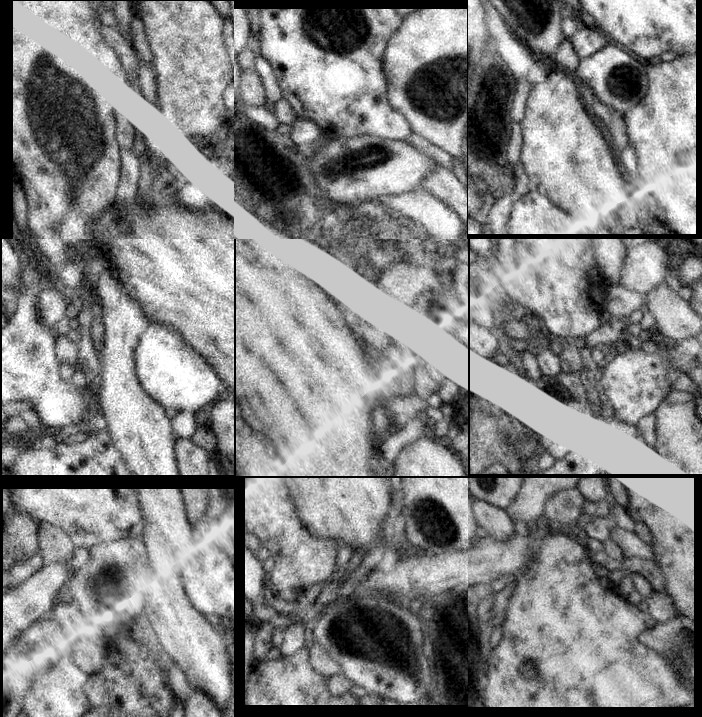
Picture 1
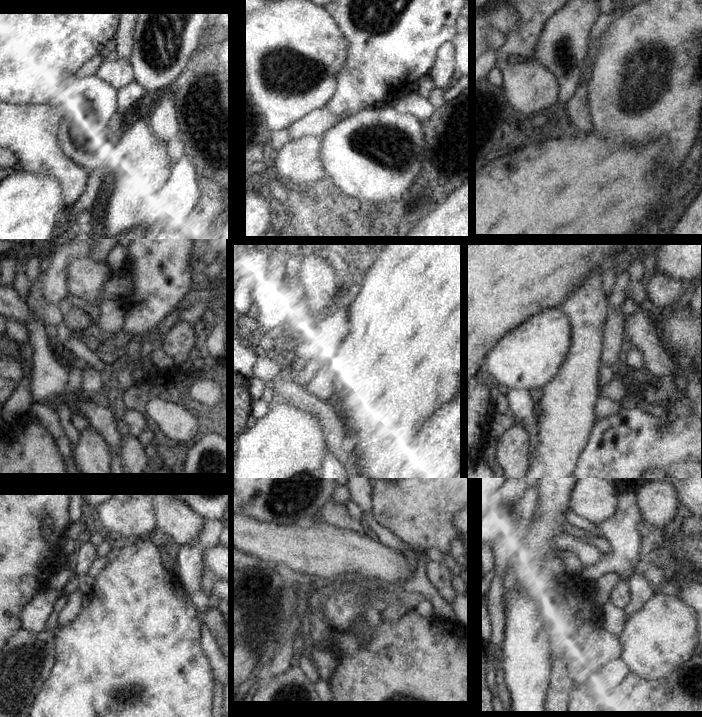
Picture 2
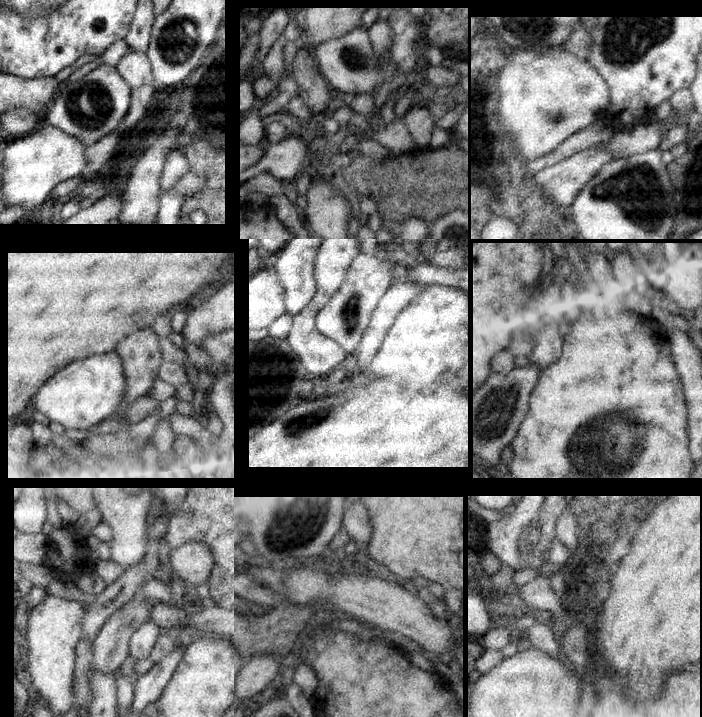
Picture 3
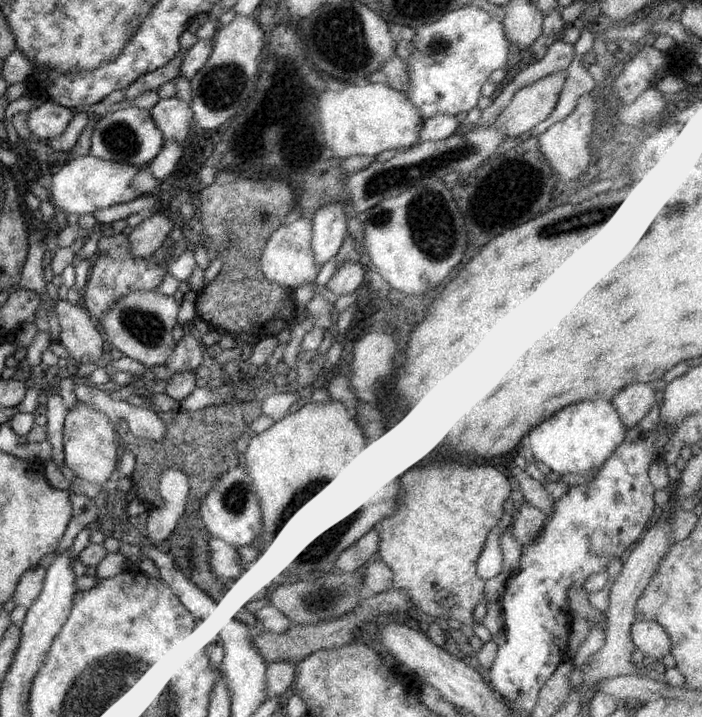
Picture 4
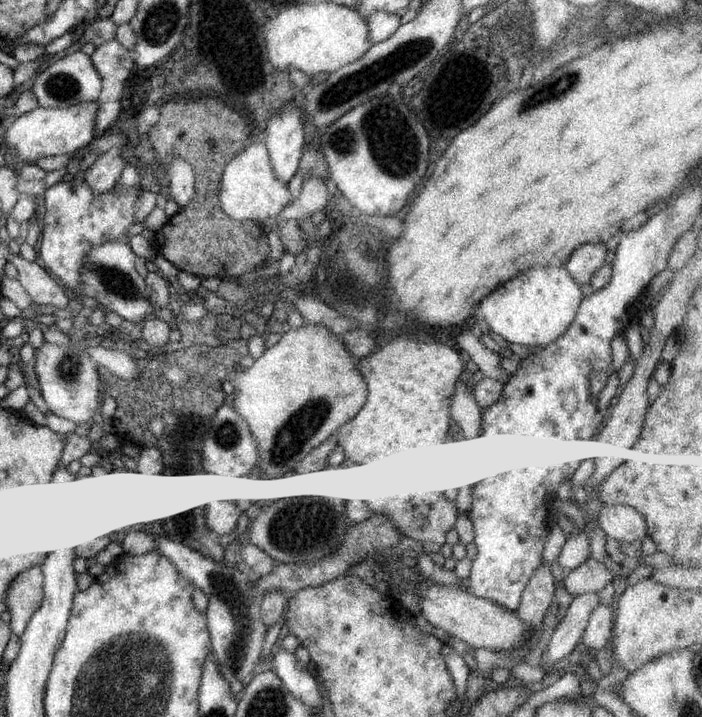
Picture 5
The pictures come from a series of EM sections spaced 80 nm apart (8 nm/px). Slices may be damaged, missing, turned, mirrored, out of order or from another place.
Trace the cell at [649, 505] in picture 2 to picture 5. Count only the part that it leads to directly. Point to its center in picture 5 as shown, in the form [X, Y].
[626, 525]

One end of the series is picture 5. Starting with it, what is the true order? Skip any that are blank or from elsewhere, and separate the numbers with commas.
5, 4, 3, 2, 1

